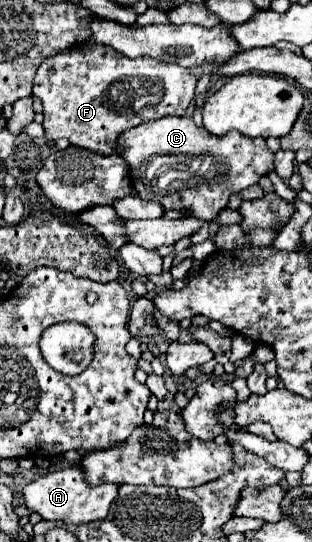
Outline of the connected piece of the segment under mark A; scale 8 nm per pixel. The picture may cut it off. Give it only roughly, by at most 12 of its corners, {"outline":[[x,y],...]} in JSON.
{"outline":[[79,468],[51,470],[23,488],[43,520],[95,522],[117,484],[89,486]]}

